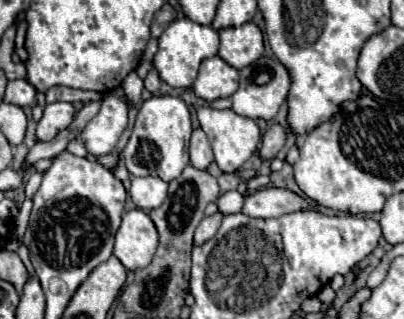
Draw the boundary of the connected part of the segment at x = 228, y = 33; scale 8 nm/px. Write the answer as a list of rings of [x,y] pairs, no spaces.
[[[247,22],[239,28],[225,28],[219,34],[221,34],[219,56],[233,68],[241,70],[263,56],[265,50],[263,34],[253,22]]]

